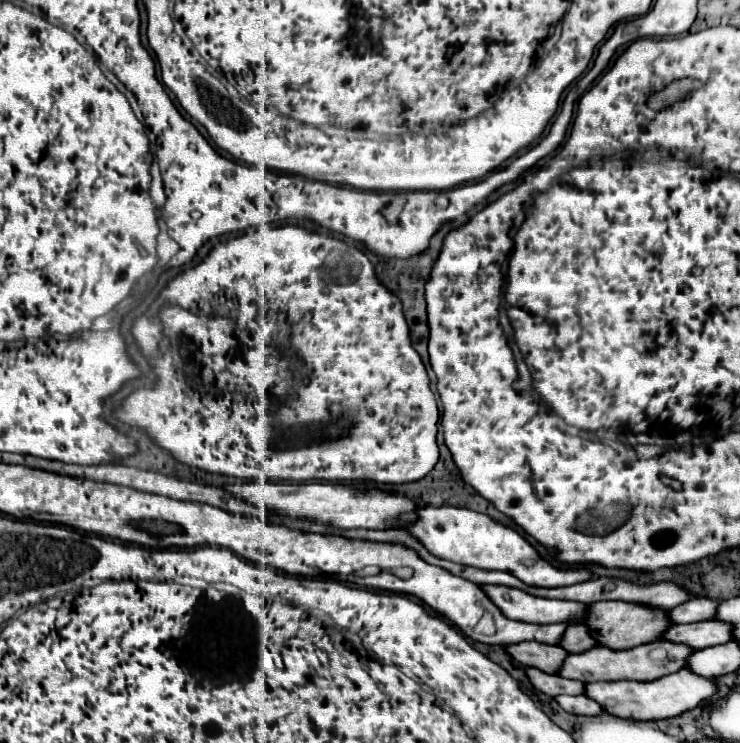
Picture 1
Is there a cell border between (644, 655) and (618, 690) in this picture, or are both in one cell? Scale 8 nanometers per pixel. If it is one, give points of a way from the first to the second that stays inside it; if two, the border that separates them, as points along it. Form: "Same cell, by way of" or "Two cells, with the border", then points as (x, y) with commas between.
Two cells, with the border (585, 684), (623, 680), (656, 681), (656, 679), (660, 679), (664, 675), (671, 675), (685, 668)

